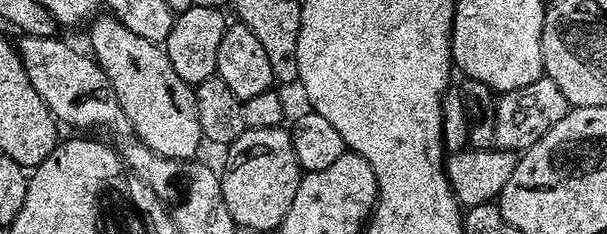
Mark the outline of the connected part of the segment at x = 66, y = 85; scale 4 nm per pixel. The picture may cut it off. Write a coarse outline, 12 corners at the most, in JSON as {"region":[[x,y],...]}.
{"region":[[55,36],[19,58],[60,125],[128,131],[107,75]]}

